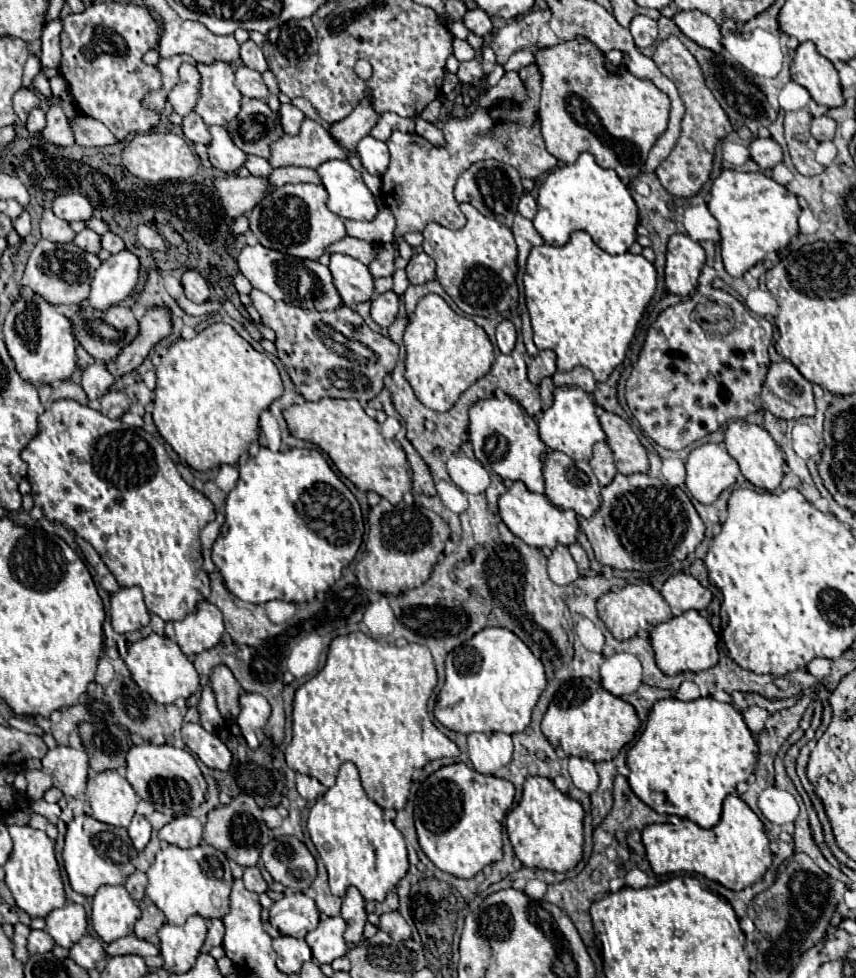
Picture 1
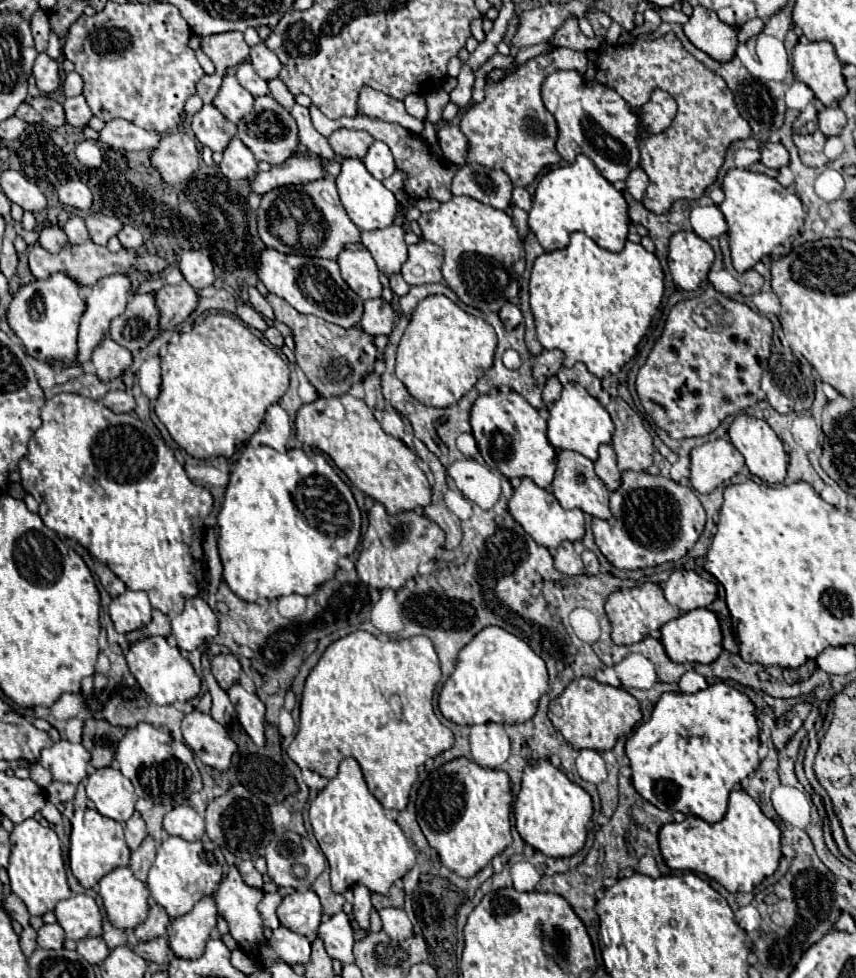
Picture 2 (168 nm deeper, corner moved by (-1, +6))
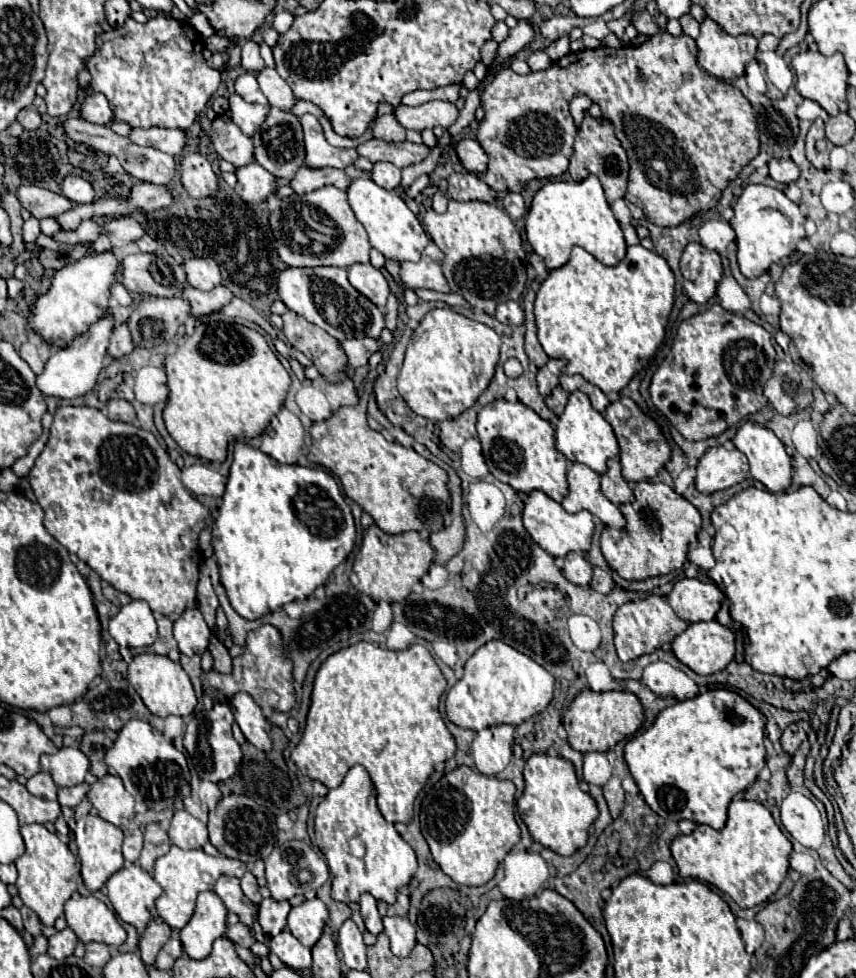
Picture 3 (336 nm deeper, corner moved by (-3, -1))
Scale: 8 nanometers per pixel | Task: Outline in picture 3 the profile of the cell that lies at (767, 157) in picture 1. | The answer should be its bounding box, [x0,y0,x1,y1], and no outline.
[769,157,799,183]

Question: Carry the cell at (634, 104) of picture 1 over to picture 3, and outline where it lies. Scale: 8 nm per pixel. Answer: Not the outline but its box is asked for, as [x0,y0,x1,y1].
[569,111,629,203]

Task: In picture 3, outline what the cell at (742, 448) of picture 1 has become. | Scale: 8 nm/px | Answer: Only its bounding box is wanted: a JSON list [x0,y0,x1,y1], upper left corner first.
[733,421,791,493]

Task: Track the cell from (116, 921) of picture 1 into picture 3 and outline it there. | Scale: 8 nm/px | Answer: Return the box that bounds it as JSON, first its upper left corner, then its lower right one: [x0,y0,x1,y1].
[107,865,161,929]

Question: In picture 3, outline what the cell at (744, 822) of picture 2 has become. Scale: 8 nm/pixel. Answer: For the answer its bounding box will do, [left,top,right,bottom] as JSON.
[671,797,791,907]

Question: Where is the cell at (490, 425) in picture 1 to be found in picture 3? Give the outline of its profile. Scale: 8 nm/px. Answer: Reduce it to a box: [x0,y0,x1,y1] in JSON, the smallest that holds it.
[477,399,567,501]

